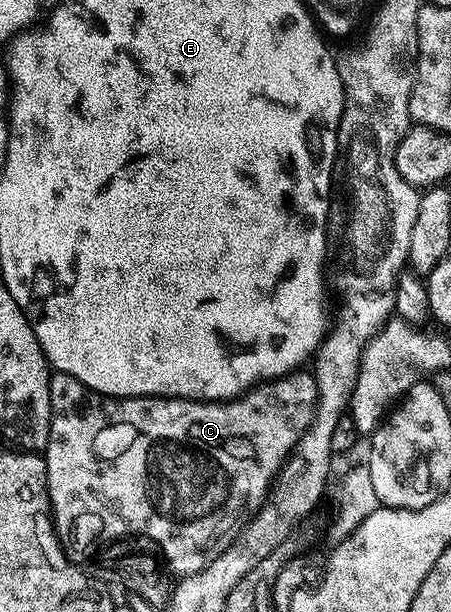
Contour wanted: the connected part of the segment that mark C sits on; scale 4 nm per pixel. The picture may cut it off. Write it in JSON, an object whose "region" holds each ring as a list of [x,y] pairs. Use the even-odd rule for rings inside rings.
{"region":[[[292,371],[286,377],[264,381],[254,389],[247,390],[243,396],[233,397],[229,401],[186,401],[184,397],[106,397],[85,387],[80,381],[73,379],[73,375],[52,372],[49,383],[51,430],[45,450],[47,494],[50,496],[52,520],[56,532],[71,554],[72,560],[77,563],[82,562],[82,553],[89,552],[92,547],[127,535],[144,533],[147,538],[153,539],[159,545],[162,558],[174,574],[186,575],[203,569],[219,551],[228,548],[233,540],[232,535],[242,529],[249,518],[263,506],[271,482],[275,480],[275,474],[283,468],[284,461],[291,456],[291,450],[295,448],[304,431],[311,426],[319,396],[314,372],[303,372]]]}

